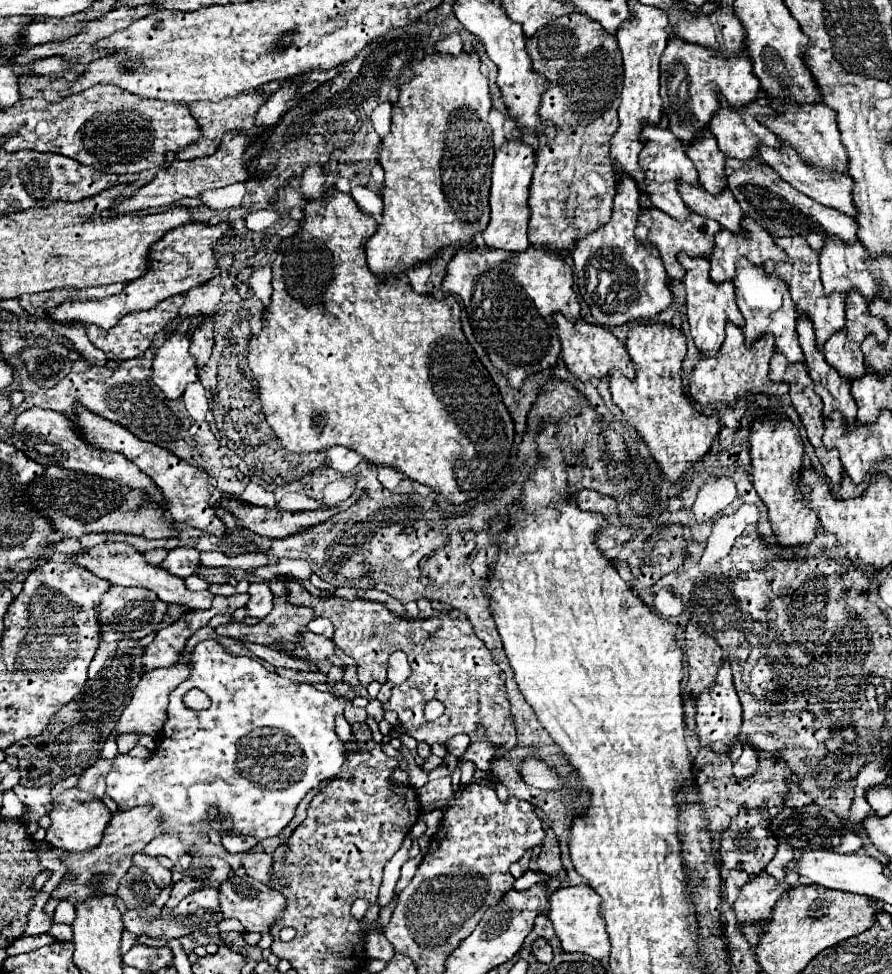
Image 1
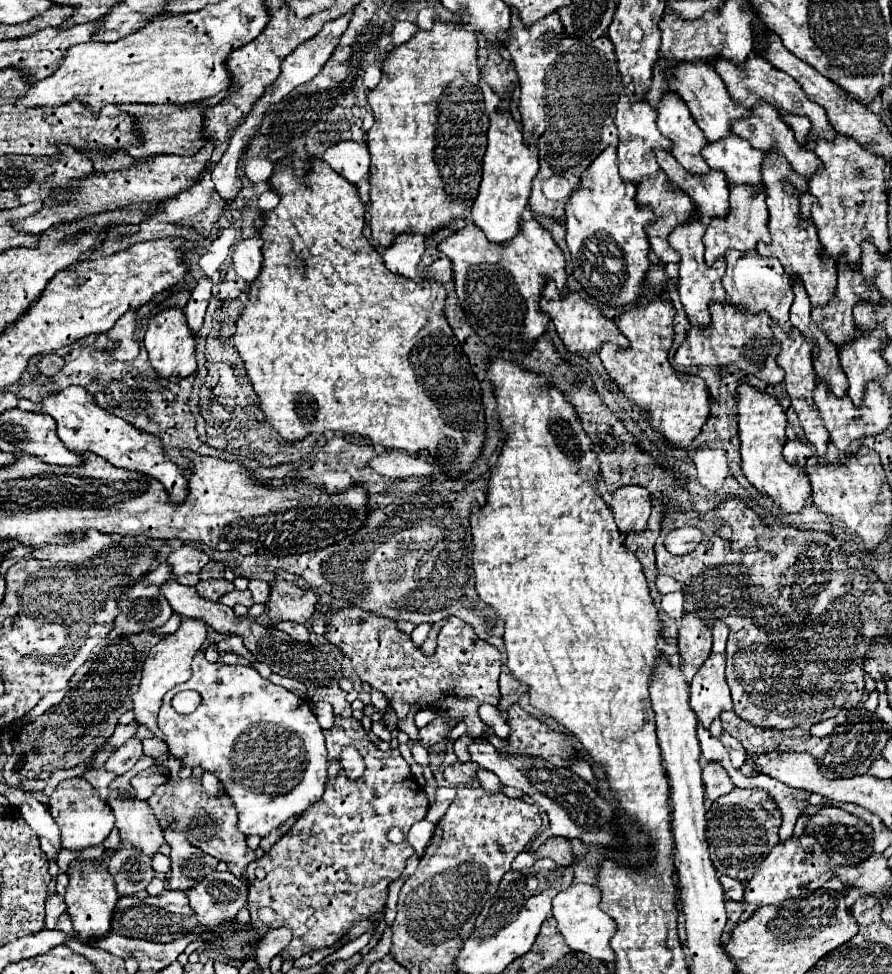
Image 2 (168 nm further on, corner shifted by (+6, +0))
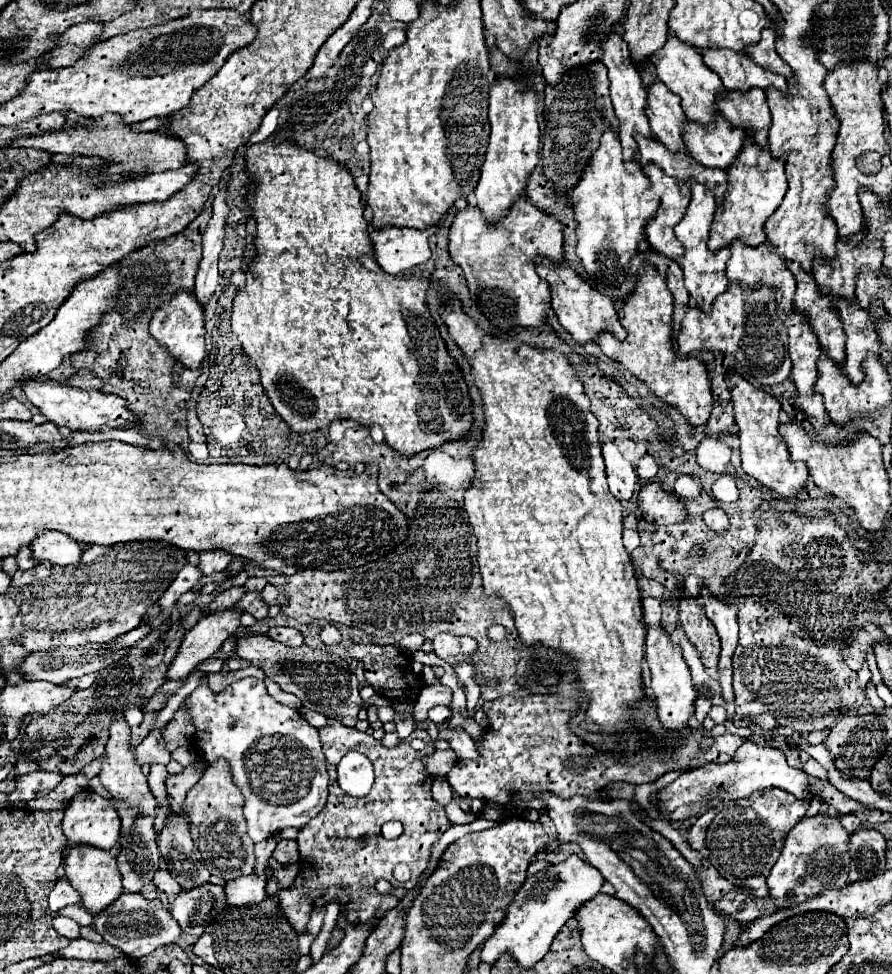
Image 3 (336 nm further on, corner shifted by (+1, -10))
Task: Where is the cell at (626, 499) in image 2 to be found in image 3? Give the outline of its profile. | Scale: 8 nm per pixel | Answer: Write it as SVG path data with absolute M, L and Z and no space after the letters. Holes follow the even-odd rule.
M660 480L646 482L638 494L638 508L642 510L642 518L654 524L676 524L686 520L686 508L680 500L664 490Z

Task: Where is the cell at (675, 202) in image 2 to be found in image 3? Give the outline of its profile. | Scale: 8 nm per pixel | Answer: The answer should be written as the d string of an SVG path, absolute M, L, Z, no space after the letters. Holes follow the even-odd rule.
M646 164L644 172L648 174L654 192L660 196L660 206L656 216L646 224L646 236L654 250L668 256L670 260L680 260L684 254L682 244L676 240L674 226L684 218L690 202L690 184L670 178L656 164Z

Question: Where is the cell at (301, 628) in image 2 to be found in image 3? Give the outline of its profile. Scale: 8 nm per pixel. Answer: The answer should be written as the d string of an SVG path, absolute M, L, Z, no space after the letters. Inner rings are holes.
M272 626L266 634L268 634L272 640L276 640L276 642L280 642L280 644L286 644L286 646L292 646L292 648L304 644L304 636L302 636L296 628L288 628L288 626L284 626L284 628Z

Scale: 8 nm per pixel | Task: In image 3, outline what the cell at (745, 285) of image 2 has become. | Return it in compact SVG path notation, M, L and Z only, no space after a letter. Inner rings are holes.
M736 240L736 244L730 244L730 250L732 256L726 264L726 274L730 282L738 280L750 288L754 288L756 282L770 284L774 290L780 288L784 292L786 306L792 304L796 280L786 264L780 260L780 256L776 256L772 248L768 248L768 242L756 248L748 248L748 244L740 244L740 240Z

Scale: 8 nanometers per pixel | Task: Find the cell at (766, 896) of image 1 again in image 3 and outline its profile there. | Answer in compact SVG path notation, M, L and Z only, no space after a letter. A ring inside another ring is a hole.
M818 812L816 816L810 816L806 820L800 820L786 836L782 854L778 858L778 862L774 864L774 868L770 870L768 876L768 888L770 888L770 900L774 900L778 904L778 908L790 908L796 906L800 902L810 900L812 896L820 894L826 888L842 888L848 884L848 864L850 864L850 852L848 852L848 844L850 844L850 834L844 830L844 826L840 824L840 818L826 812Z

